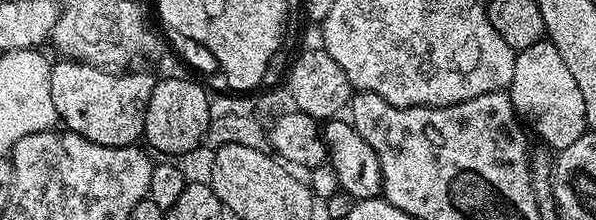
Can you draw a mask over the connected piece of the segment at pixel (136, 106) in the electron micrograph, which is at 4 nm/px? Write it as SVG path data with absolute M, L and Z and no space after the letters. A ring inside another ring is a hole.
M59 61L51 68L51 92L58 122L75 135L85 137L97 145L106 147L129 147L143 139L143 122L149 97L153 93L157 79L147 71L131 69L126 73L116 73L111 69L90 67L88 63Z

